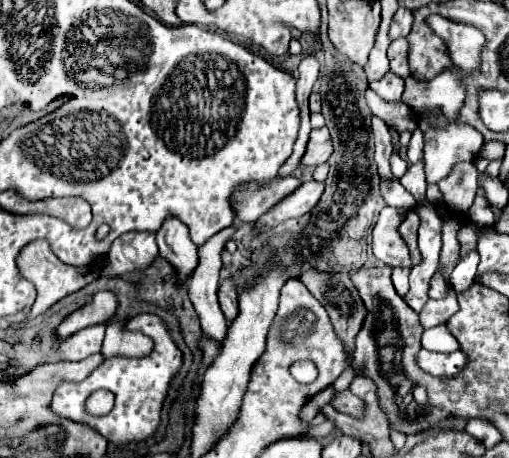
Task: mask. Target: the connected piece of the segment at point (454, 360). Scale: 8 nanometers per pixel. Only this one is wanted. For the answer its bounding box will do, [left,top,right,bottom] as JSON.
[417,349,467,377]

